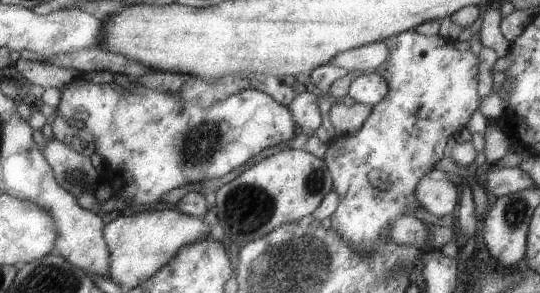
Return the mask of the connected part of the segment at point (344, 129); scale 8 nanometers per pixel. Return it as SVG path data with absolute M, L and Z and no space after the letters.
M334 102L329 109L329 120L335 129L336 137L343 134L355 134L361 130L367 118L372 112L372 106L355 103L352 106Z

